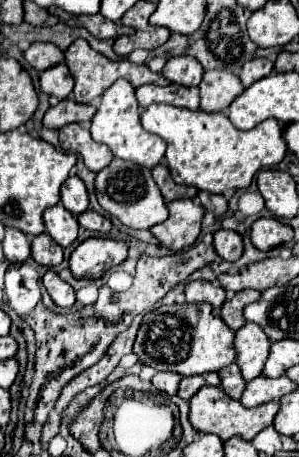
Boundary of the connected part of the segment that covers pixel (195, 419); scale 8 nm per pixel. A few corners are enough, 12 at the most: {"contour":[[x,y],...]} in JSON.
{"contour":[[220,387],[190,399],[190,425],[222,441],[252,441],[270,427],[280,403],[252,409]]}

